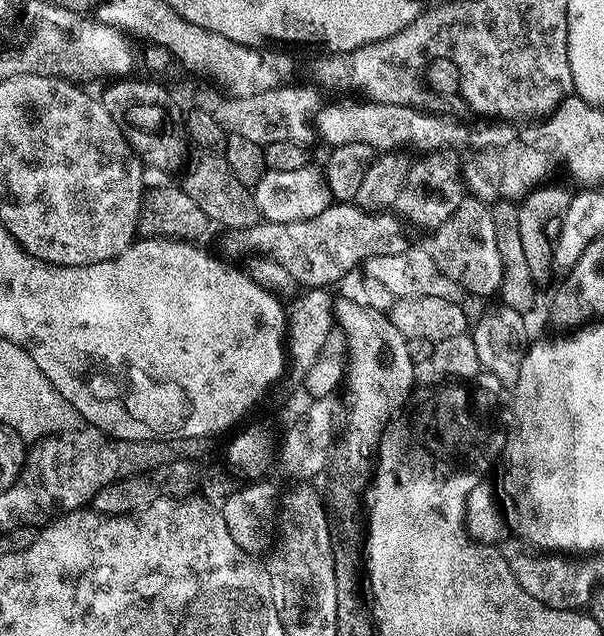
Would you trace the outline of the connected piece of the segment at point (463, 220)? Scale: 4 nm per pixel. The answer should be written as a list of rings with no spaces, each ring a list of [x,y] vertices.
[[[479,206],[478,215],[455,213],[449,219],[437,224],[430,239],[428,259],[435,271],[446,279],[457,283],[463,292],[470,295],[490,295],[502,284],[502,263],[496,249],[496,231],[491,208]]]

